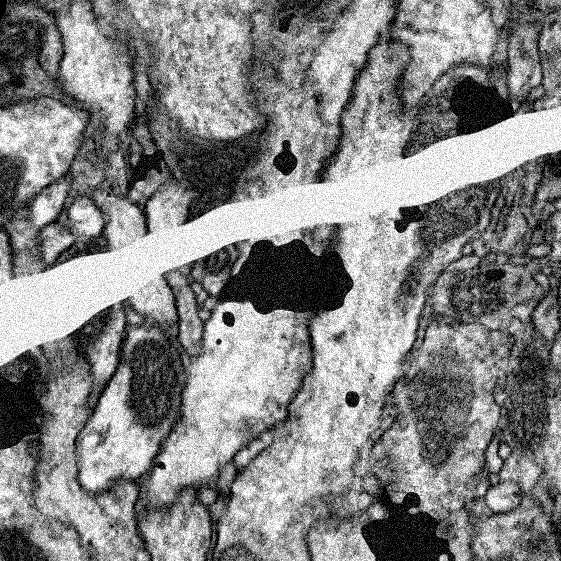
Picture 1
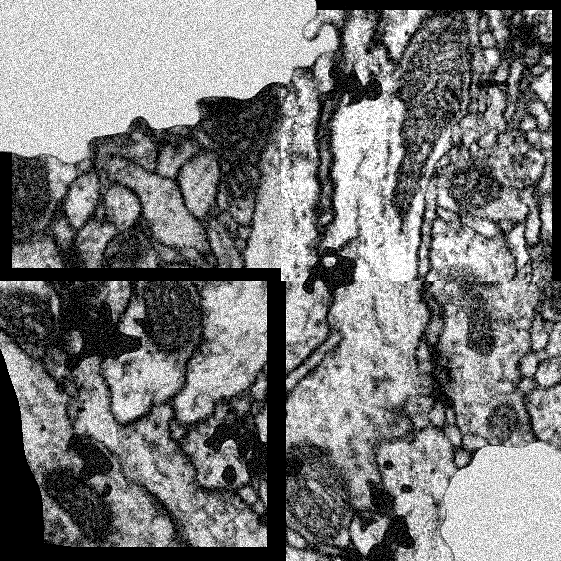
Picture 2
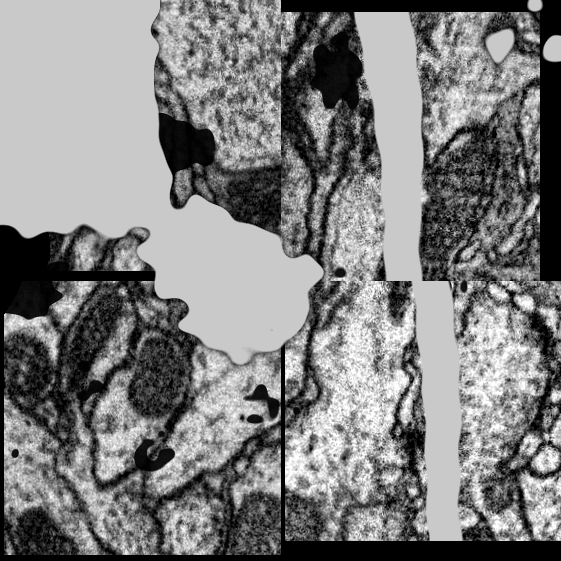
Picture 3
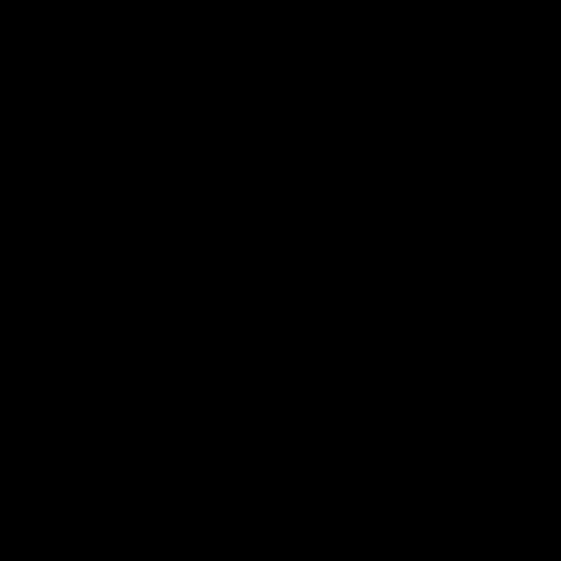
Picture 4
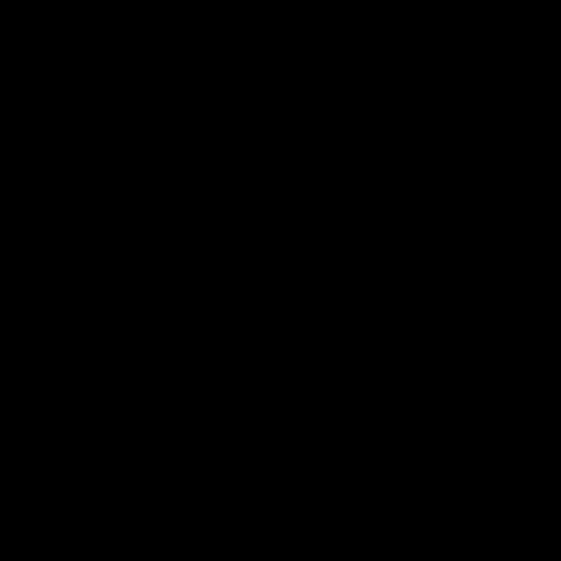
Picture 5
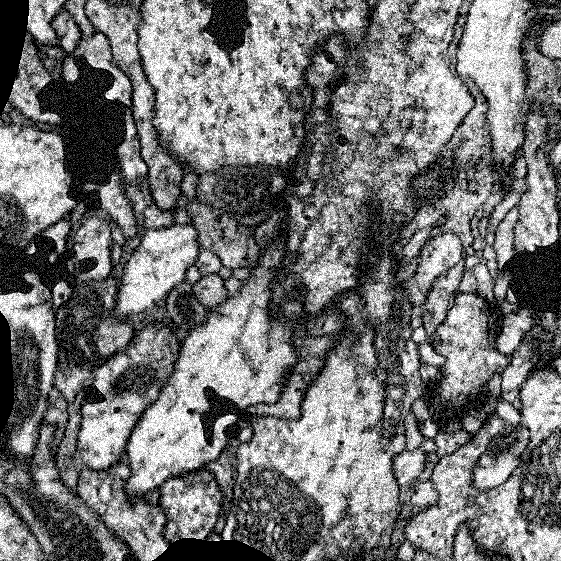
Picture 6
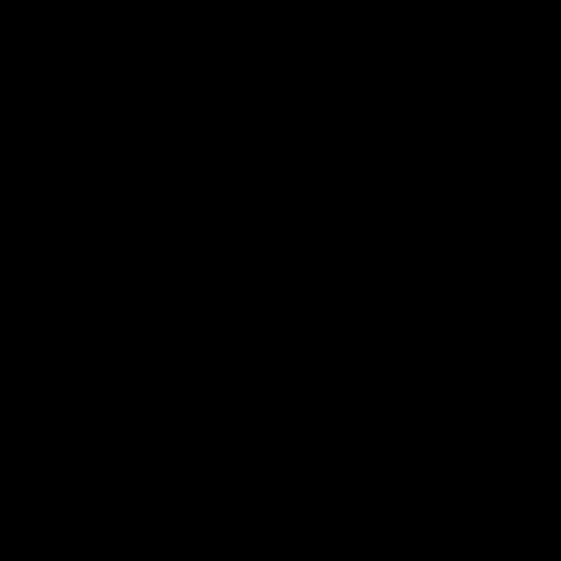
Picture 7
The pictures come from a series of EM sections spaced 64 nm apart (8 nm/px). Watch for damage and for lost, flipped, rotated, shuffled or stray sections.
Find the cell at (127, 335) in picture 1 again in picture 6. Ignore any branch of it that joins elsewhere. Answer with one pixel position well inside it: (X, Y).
(126, 385)

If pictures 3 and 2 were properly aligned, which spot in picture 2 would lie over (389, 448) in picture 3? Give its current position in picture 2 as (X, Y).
(421, 380)

